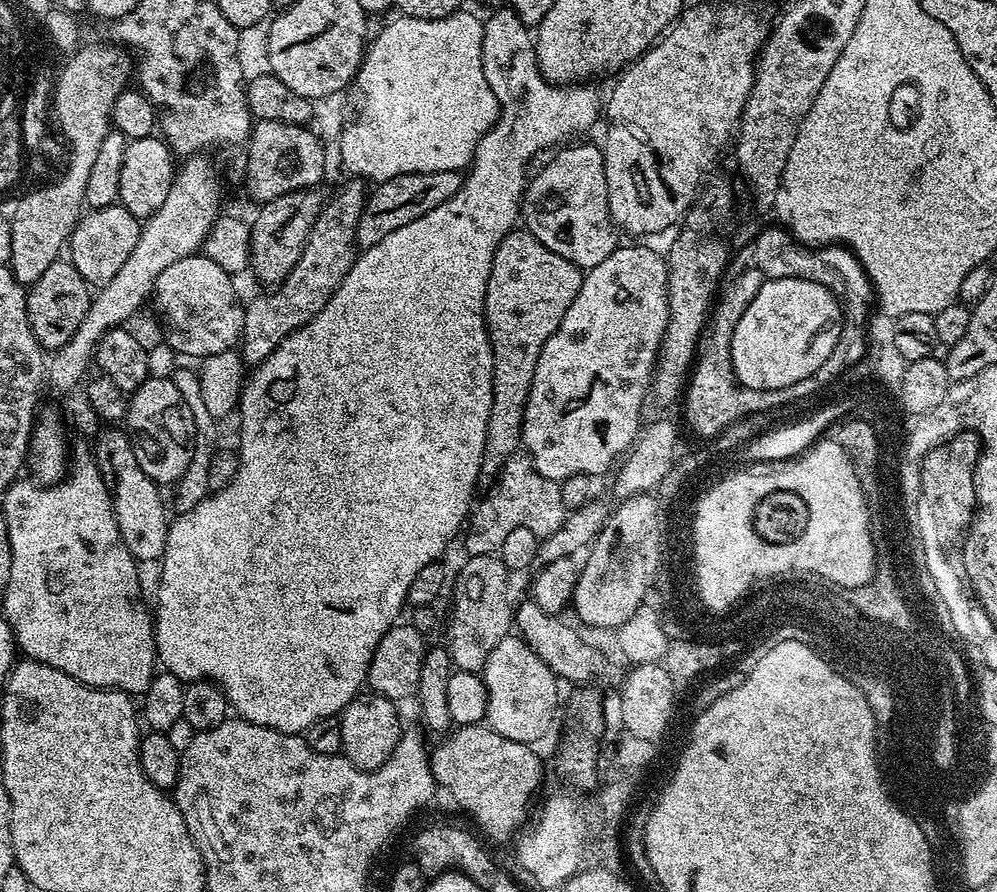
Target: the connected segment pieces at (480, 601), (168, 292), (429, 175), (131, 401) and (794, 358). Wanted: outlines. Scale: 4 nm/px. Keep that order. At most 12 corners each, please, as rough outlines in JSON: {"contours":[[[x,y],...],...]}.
{"contours":[[[468,556],[452,588],[446,647],[483,673],[514,628],[508,568]],[[205,254],[162,270],[163,341],[227,352],[244,332],[233,277]],[[461,171],[404,174],[367,195],[361,249],[424,217],[463,184]],[[172,379],[127,397],[138,466],[175,485],[190,466],[194,418]],[[765,279],[732,335],[750,390],[814,374],[842,305],[817,280]]]}

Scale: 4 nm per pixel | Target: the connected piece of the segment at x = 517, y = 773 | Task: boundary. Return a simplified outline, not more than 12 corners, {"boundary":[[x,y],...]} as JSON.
{"boundary":[[460,726],[432,777],[488,836],[539,786],[529,745]]}

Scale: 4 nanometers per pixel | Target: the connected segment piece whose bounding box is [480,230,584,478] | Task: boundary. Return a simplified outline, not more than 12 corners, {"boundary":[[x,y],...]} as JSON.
{"boundary":[[527,230],[484,303],[492,405],[481,477],[521,447],[534,366],[584,272]]}

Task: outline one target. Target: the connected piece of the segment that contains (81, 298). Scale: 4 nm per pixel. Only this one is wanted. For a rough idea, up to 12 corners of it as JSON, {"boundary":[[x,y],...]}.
{"boundary":[[68,258],[27,289],[45,350],[66,346],[93,297]]}

